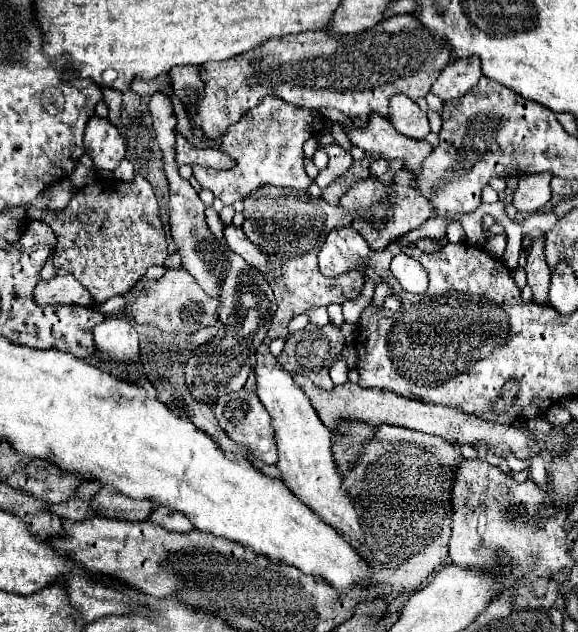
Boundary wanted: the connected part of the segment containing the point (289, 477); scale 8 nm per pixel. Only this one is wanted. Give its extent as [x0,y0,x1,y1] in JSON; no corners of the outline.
[256,344,363,542]

